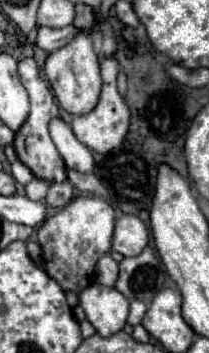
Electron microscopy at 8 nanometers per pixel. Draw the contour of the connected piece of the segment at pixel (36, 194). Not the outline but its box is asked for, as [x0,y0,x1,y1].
[26,179,50,201]

